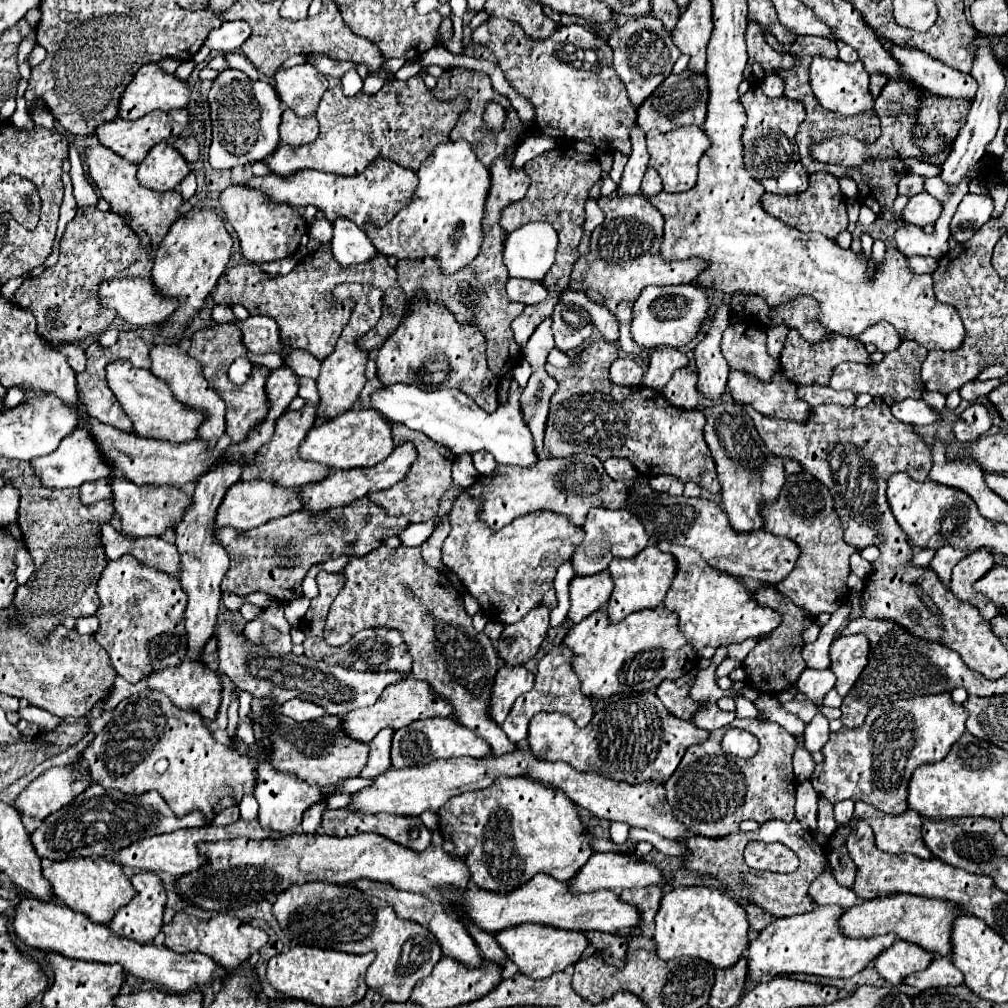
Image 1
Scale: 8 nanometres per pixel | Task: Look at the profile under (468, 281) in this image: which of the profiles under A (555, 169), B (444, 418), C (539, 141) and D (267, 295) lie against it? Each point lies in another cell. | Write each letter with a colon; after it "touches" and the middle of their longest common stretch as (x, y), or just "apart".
A: touches (515, 200)
B: touches (515, 364)
C: touches (510, 163)
D: touches (400, 288)

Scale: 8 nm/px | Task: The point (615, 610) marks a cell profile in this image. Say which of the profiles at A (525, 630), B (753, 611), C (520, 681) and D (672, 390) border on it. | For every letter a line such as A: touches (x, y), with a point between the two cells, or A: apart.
A: apart
B: touches (675, 570)
C: apart
D: apart

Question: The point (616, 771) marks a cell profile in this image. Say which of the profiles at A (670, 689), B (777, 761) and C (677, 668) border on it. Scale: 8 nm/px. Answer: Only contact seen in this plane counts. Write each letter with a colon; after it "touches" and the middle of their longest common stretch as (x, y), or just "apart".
A: touches (668, 709)
B: touches (684, 754)
C: touches (635, 693)

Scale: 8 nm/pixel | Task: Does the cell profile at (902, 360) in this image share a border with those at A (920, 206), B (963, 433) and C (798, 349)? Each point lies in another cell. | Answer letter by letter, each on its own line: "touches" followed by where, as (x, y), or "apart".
A: apart
B: apart
C: touches (846, 361)

